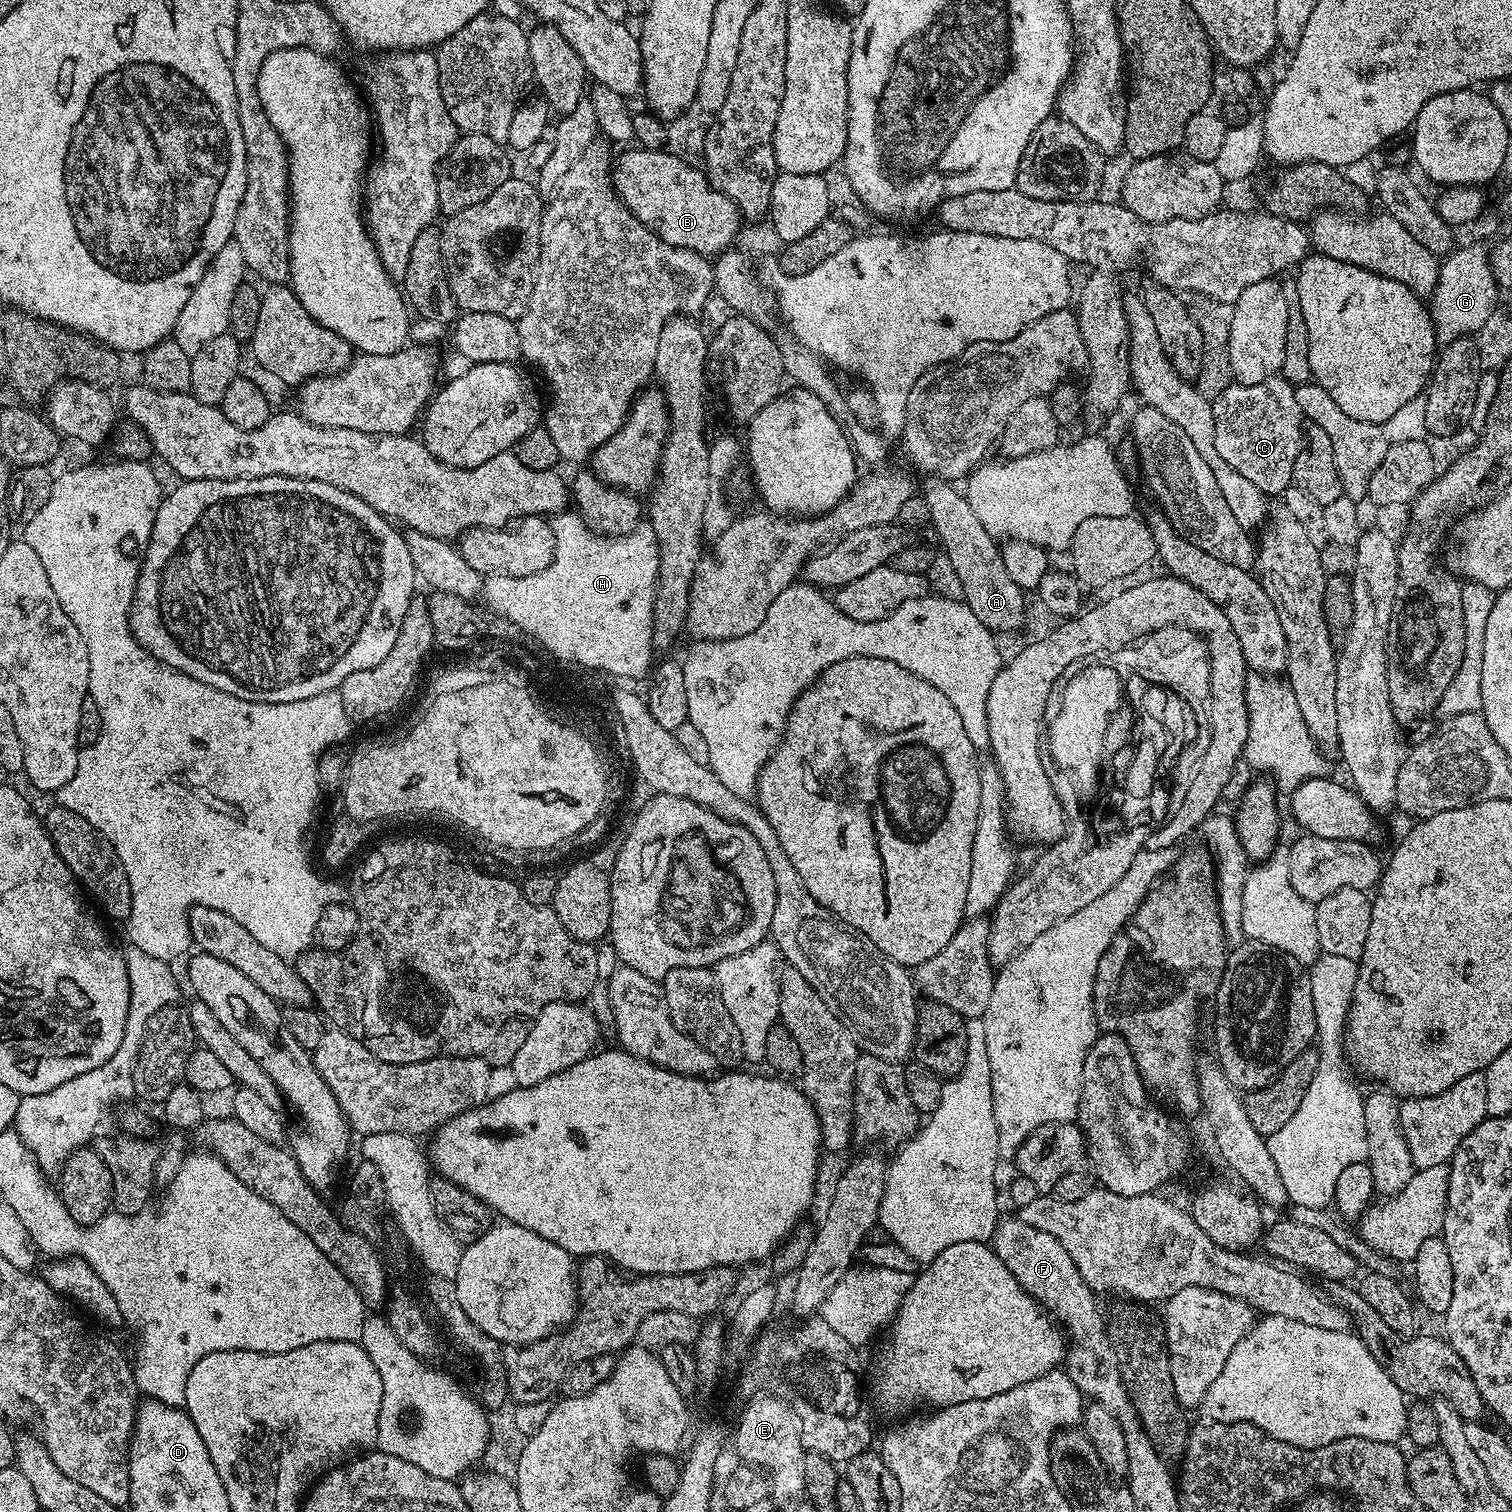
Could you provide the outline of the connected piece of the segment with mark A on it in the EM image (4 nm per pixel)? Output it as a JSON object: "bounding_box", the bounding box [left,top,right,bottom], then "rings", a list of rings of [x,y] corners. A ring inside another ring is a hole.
{"bounding_box":[922,478,1026,634],"rings":[[[932,478],[927,481],[928,485],[922,489],[922,495],[924,497],[924,501],[926,502],[926,506],[930,510],[930,518],[932,519],[932,523],[930,525],[931,531],[936,531],[936,536],[940,539],[939,547],[942,549],[944,547],[944,552],[948,555],[948,564],[952,567],[952,572],[954,575],[960,579],[960,588],[964,593],[962,593],[962,599],[964,603],[970,606],[970,610],[974,614],[974,618],[978,618],[978,622],[982,622],[982,626],[986,626],[990,629],[993,634],[1001,634],[1000,632],[1016,632],[1020,627],[1024,624],[1024,596],[1026,596],[1025,589],[1019,588],[1018,585],[1014,582],[1014,578],[1010,578],[1010,573],[1006,571],[1006,562],[1002,562],[1002,554],[1000,553],[1001,545],[997,543],[997,541],[992,539],[991,534],[986,530],[986,526],[982,526],[982,522],[978,522],[978,514],[974,514],[974,510],[970,510],[970,502],[968,501],[967,495],[963,491],[960,492],[955,483],[941,480],[939,478]]]}

